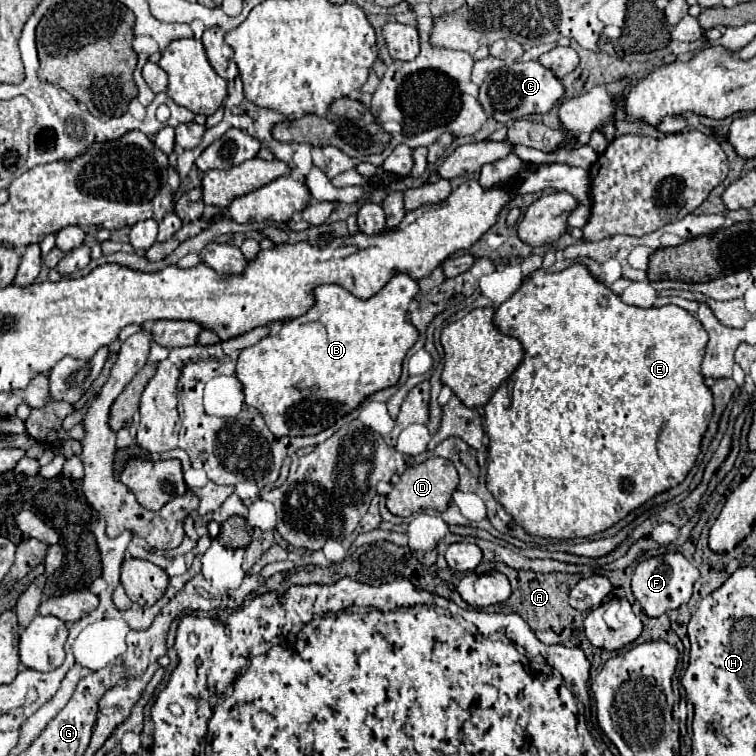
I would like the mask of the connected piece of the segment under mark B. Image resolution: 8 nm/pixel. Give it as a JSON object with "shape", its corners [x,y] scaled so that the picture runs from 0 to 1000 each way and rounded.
{"shape":[[[522,364],[499,390],[480,398],[448,377],[425,377],[414,382],[417,403],[398,419],[374,427],[366,443],[345,448],[340,456],[319,464],[313,478],[313,501],[321,509],[324,533],[337,538],[353,565],[366,578],[419,575],[438,565],[446,552],[467,544],[488,522],[520,512],[528,504],[538,464],[552,451],[552,435],[538,427],[538,403],[552,390],[554,377],[541,364]]]}

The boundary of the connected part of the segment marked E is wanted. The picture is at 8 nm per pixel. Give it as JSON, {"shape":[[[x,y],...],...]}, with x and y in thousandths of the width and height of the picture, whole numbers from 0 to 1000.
{"shape":[[[761,348],[739,361],[724,361],[710,356],[702,361],[692,377],[655,409],[652,430],[671,440],[692,456],[692,478],[679,491],[679,496],[655,517],[655,522],[642,536],[639,565],[647,578],[647,599],[644,599],[644,647],[655,657],[657,665],[668,671],[668,676],[700,705],[710,710],[729,710],[729,713],[766,713],[766,710],[784,710],[792,702],[806,700],[824,684],[829,684],[837,673],[877,652],[893,642],[898,642],[911,620],[917,618],[930,573],[938,562],[943,546],[943,522],[938,512],[930,507],[927,496],[927,475],[933,470],[935,456],[935,438],[930,430],[906,409],[896,403],[880,406],[837,406],[821,398],[806,380],[787,372],[776,353]]]}

